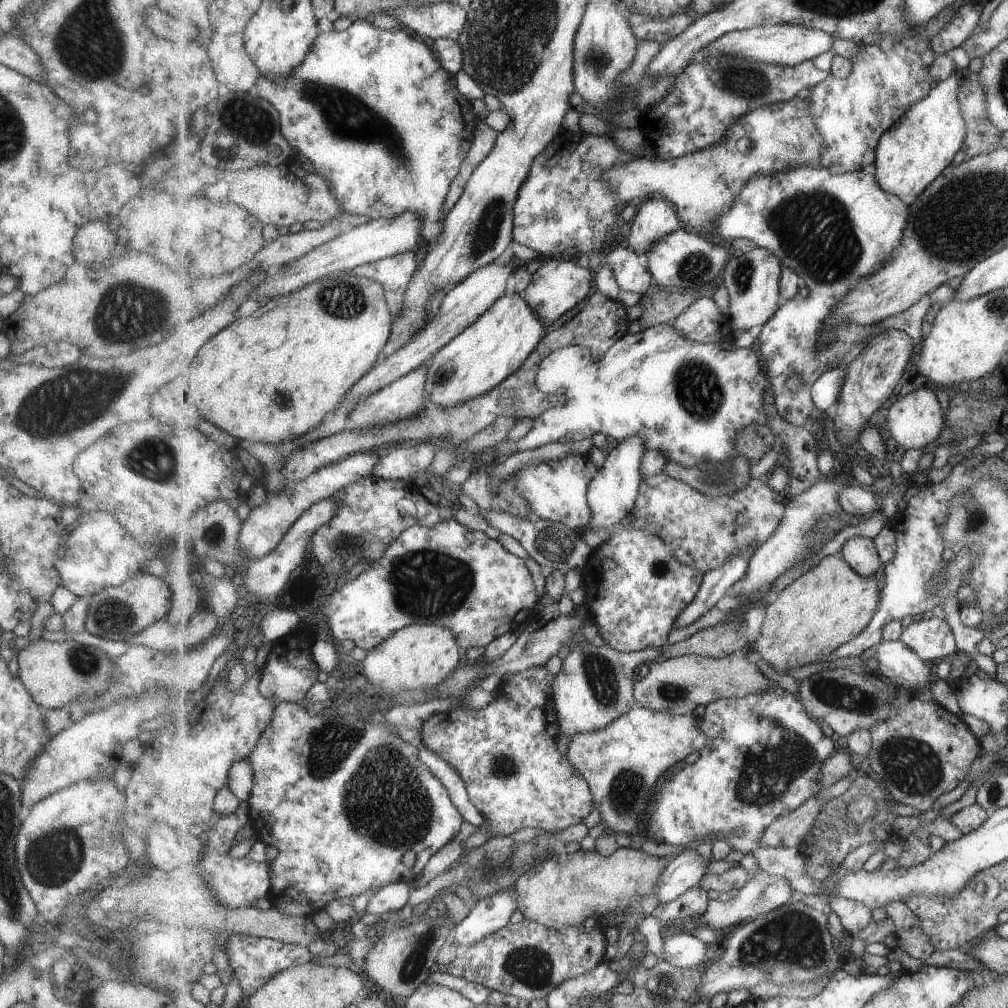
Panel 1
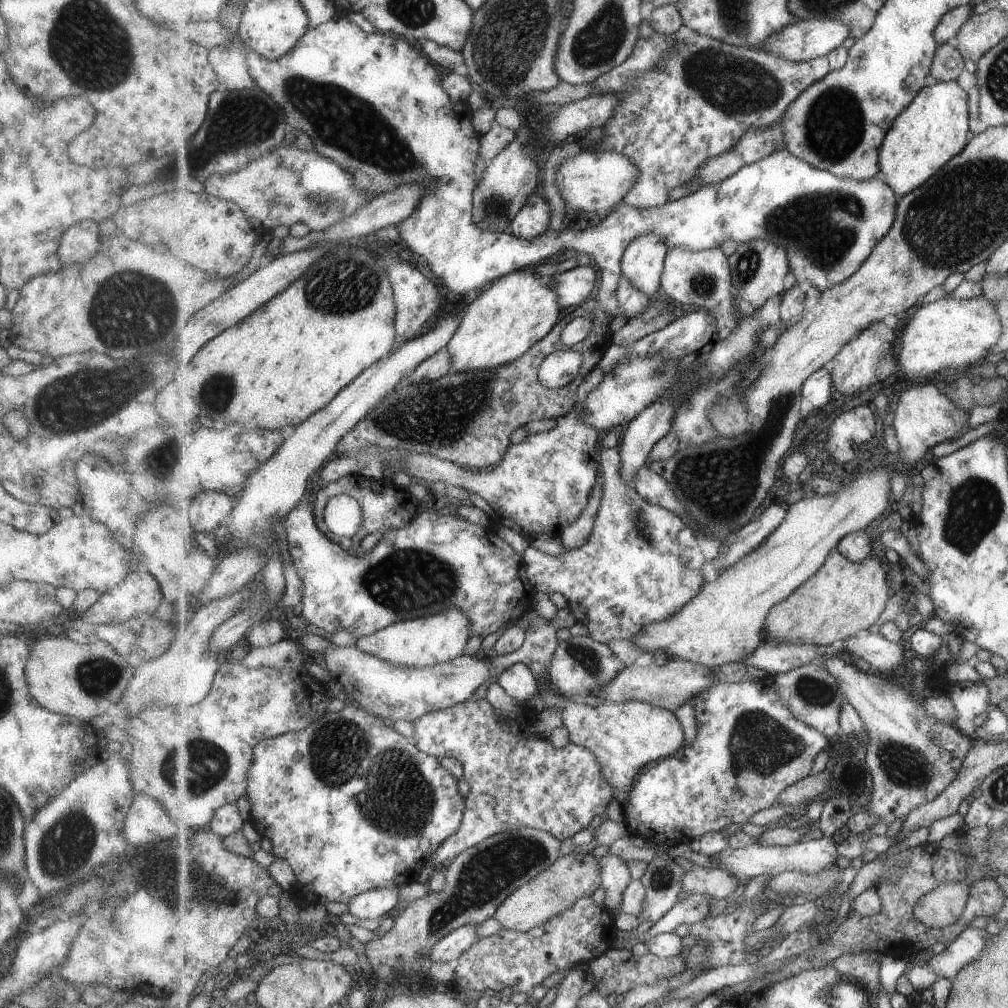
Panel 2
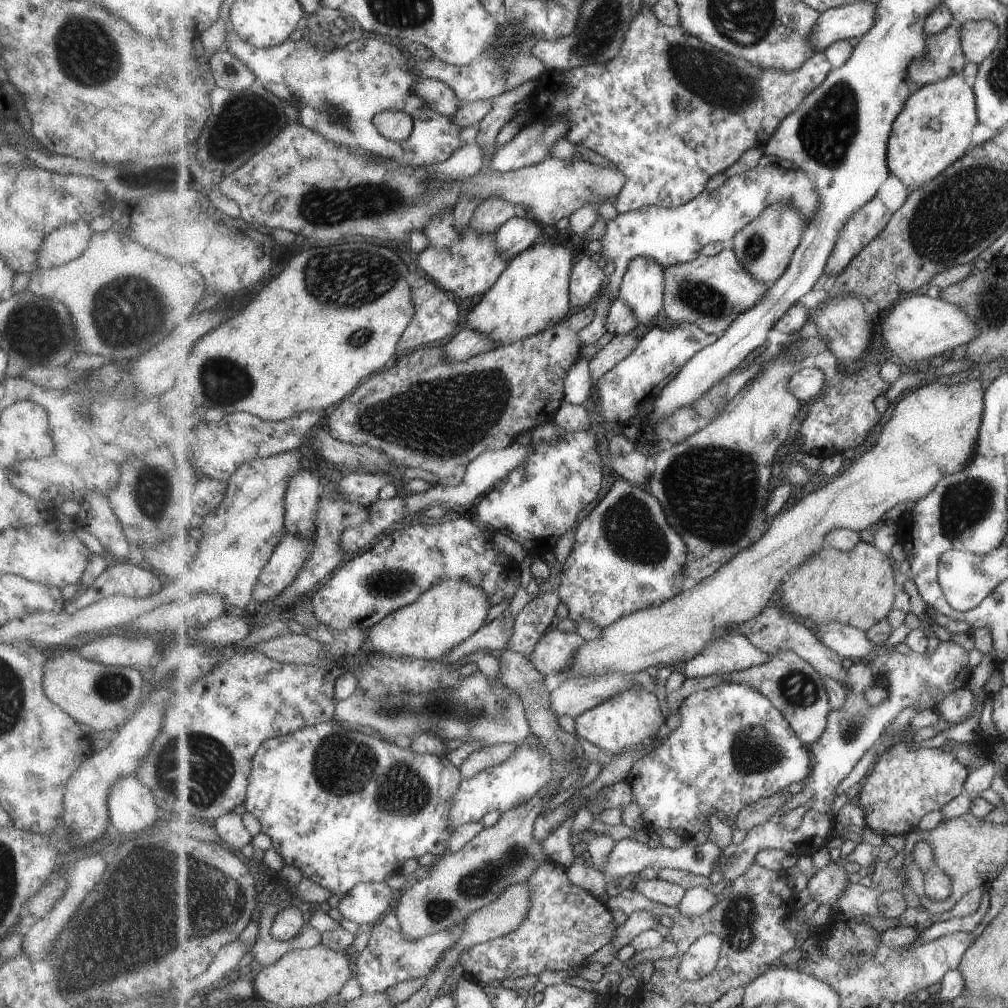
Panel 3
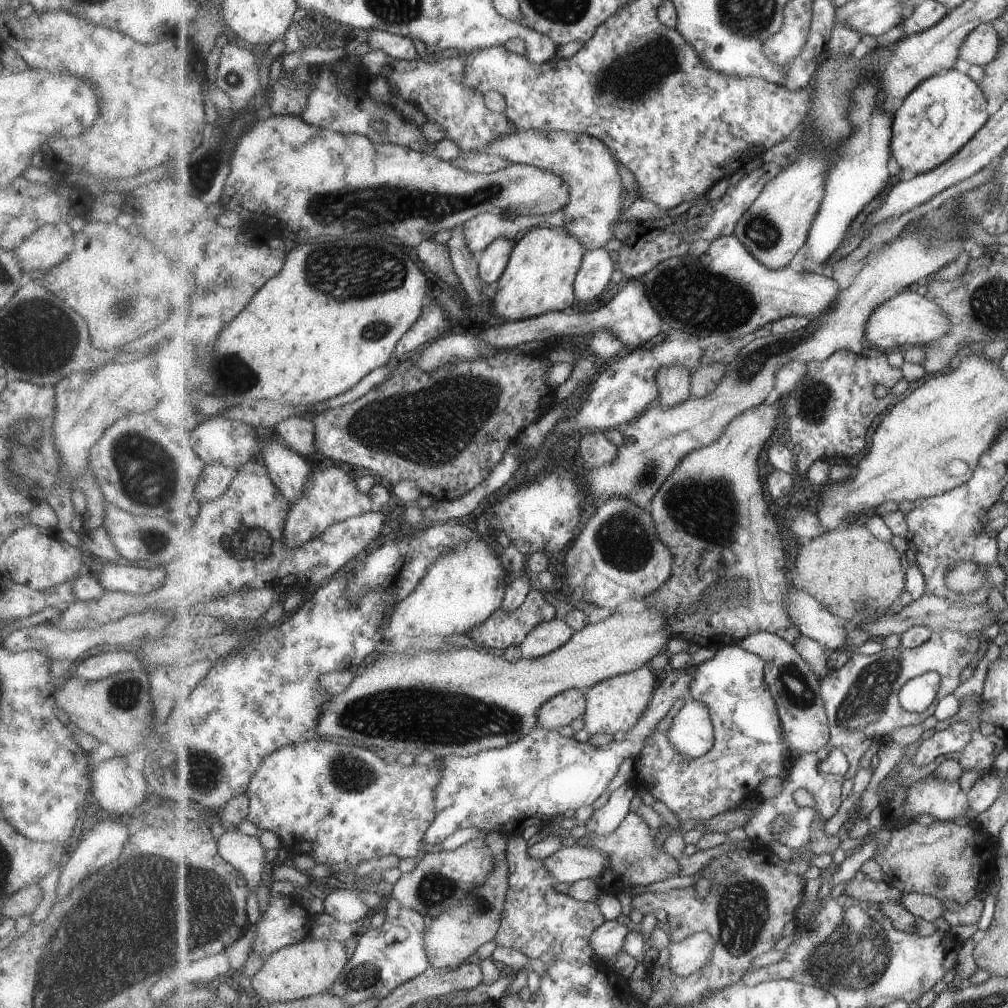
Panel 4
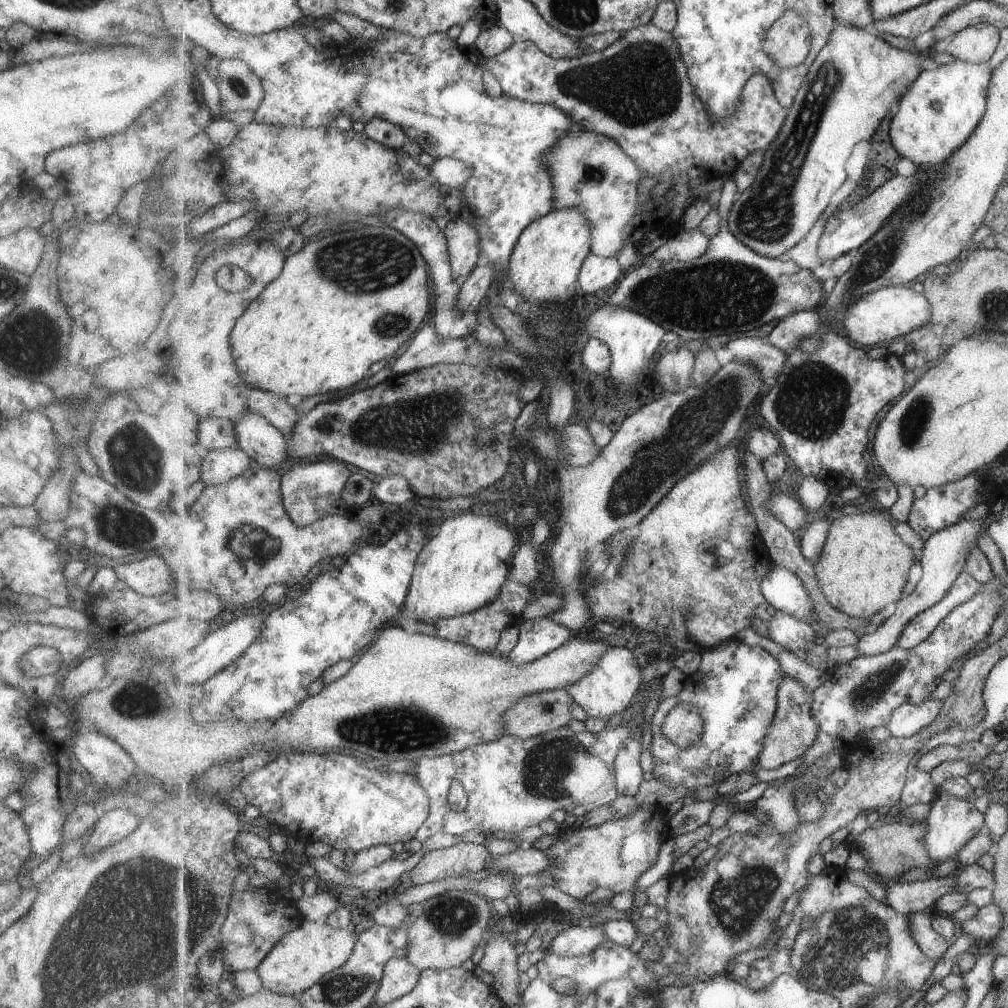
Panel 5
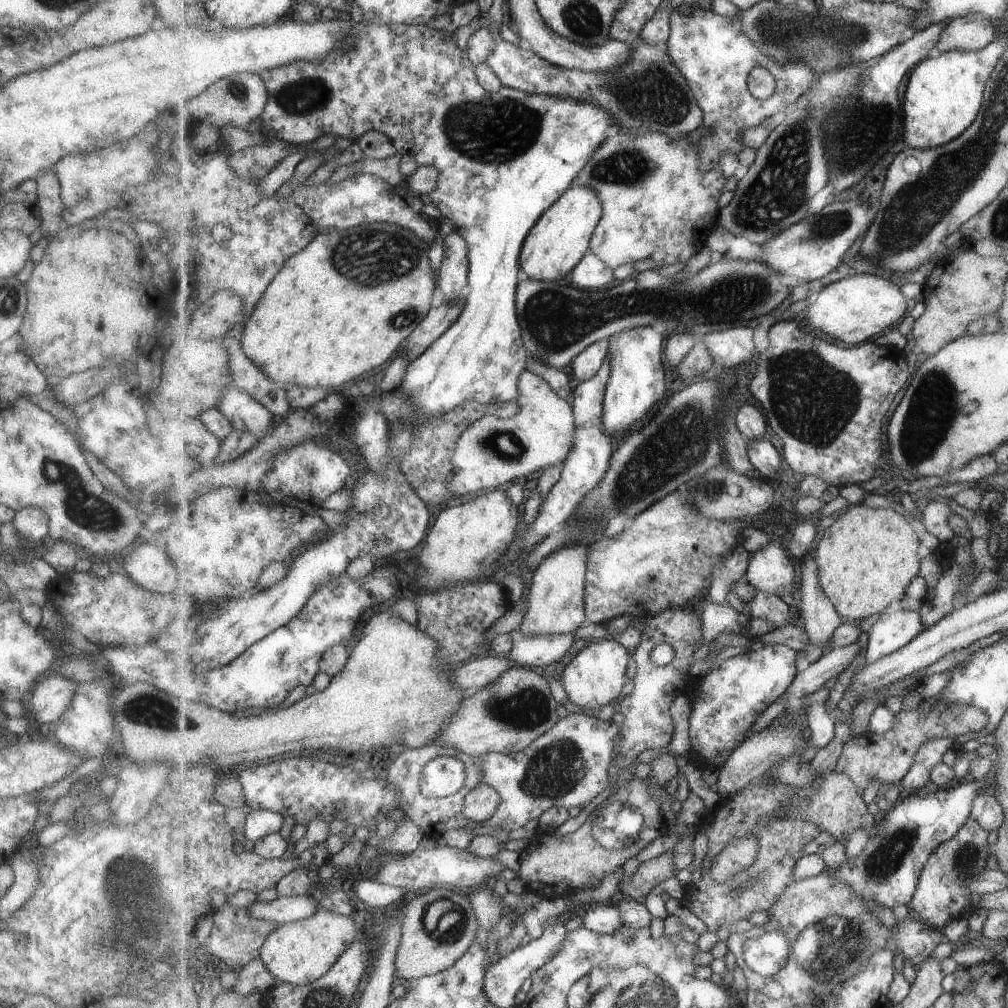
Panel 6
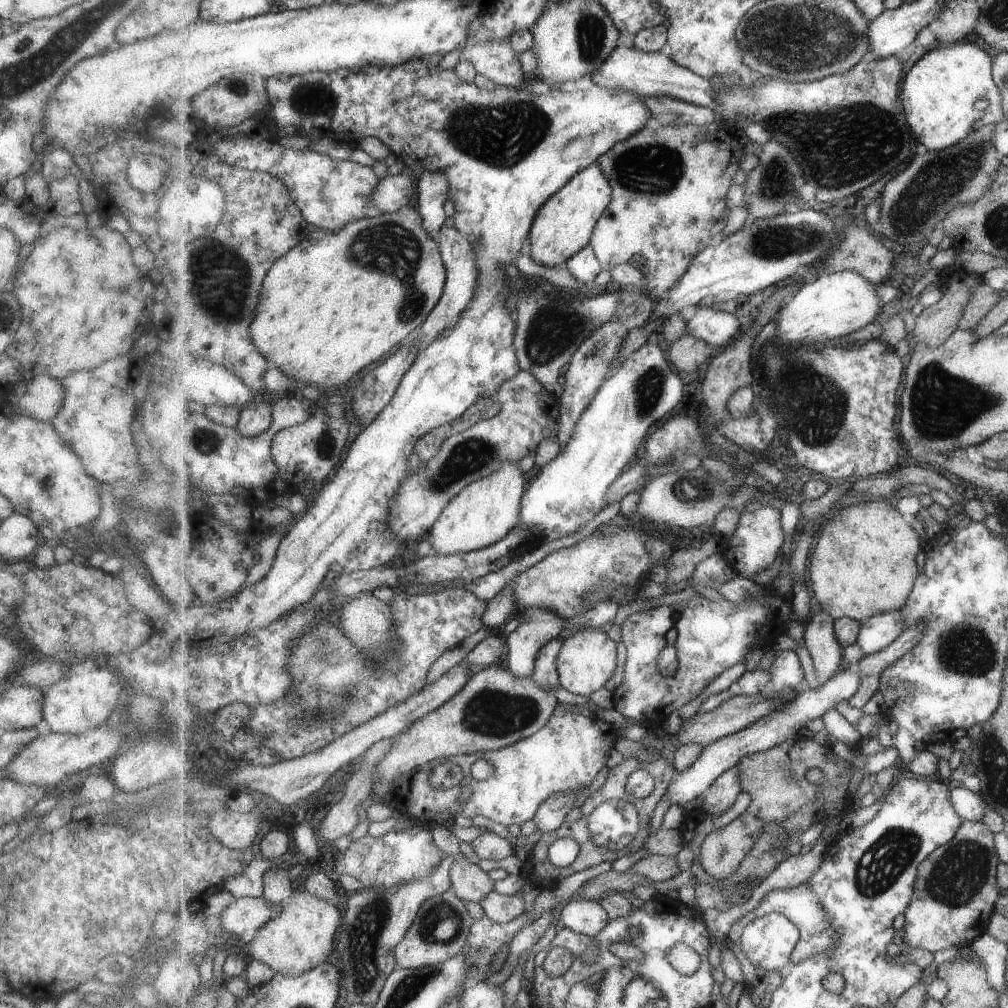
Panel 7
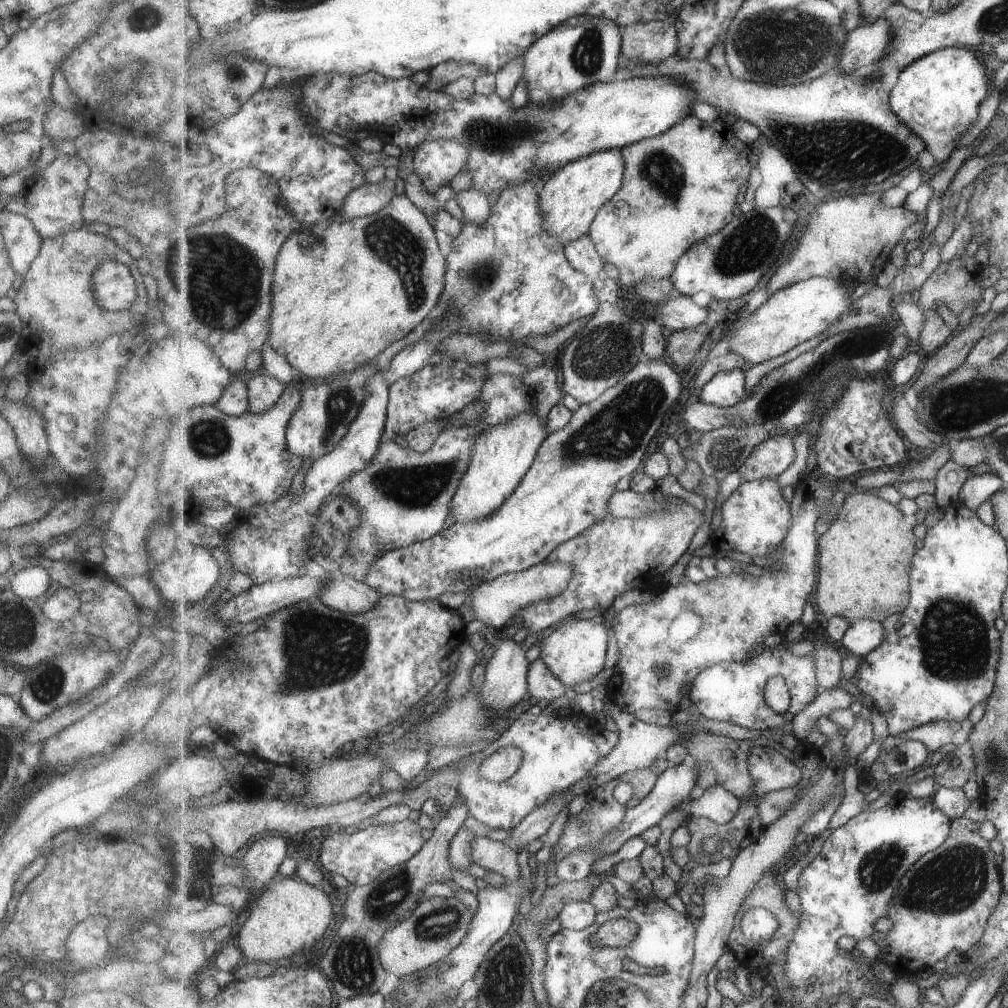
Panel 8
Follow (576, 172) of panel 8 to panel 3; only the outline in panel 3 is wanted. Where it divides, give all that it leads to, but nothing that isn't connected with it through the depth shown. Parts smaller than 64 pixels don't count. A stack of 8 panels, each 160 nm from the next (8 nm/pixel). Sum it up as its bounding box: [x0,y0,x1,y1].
[466,240,574,347]

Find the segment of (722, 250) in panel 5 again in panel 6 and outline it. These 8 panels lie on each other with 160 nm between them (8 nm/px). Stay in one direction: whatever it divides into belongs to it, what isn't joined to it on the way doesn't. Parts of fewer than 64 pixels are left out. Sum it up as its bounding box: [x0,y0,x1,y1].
[515,255,792,369]

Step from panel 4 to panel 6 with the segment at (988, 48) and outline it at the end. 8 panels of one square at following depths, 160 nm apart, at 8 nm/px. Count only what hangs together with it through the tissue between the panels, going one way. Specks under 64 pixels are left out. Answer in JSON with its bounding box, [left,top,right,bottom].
[936,13,997,53]

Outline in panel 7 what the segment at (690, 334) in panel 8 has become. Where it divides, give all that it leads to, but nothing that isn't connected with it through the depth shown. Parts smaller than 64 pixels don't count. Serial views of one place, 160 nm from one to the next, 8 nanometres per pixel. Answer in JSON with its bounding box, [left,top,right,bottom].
[670,334,721,374]

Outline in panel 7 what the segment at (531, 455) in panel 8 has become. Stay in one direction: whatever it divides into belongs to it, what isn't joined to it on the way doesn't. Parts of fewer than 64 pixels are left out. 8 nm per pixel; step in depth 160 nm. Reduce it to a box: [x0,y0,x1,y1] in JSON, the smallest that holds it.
[430,461,529,554]

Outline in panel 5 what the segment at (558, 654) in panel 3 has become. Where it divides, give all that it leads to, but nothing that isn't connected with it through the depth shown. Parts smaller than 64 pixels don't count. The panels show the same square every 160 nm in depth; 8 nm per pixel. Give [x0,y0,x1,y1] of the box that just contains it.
[508,617,575,666]

